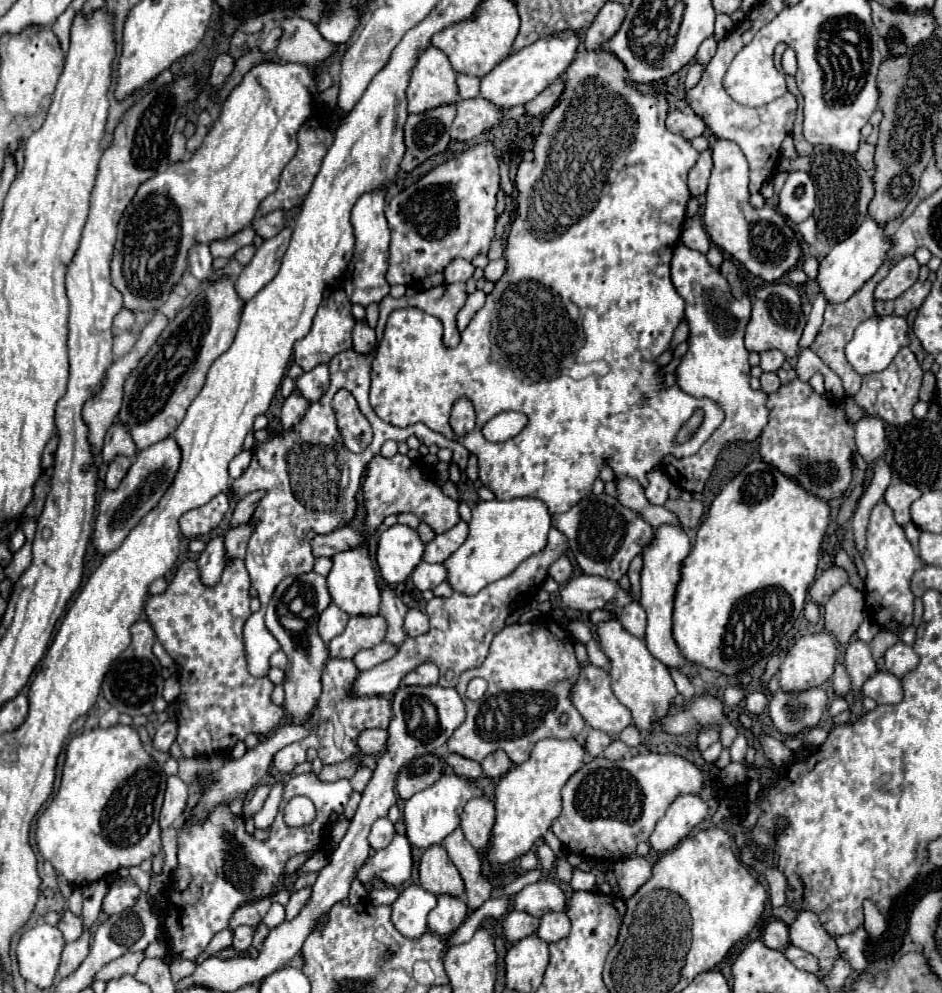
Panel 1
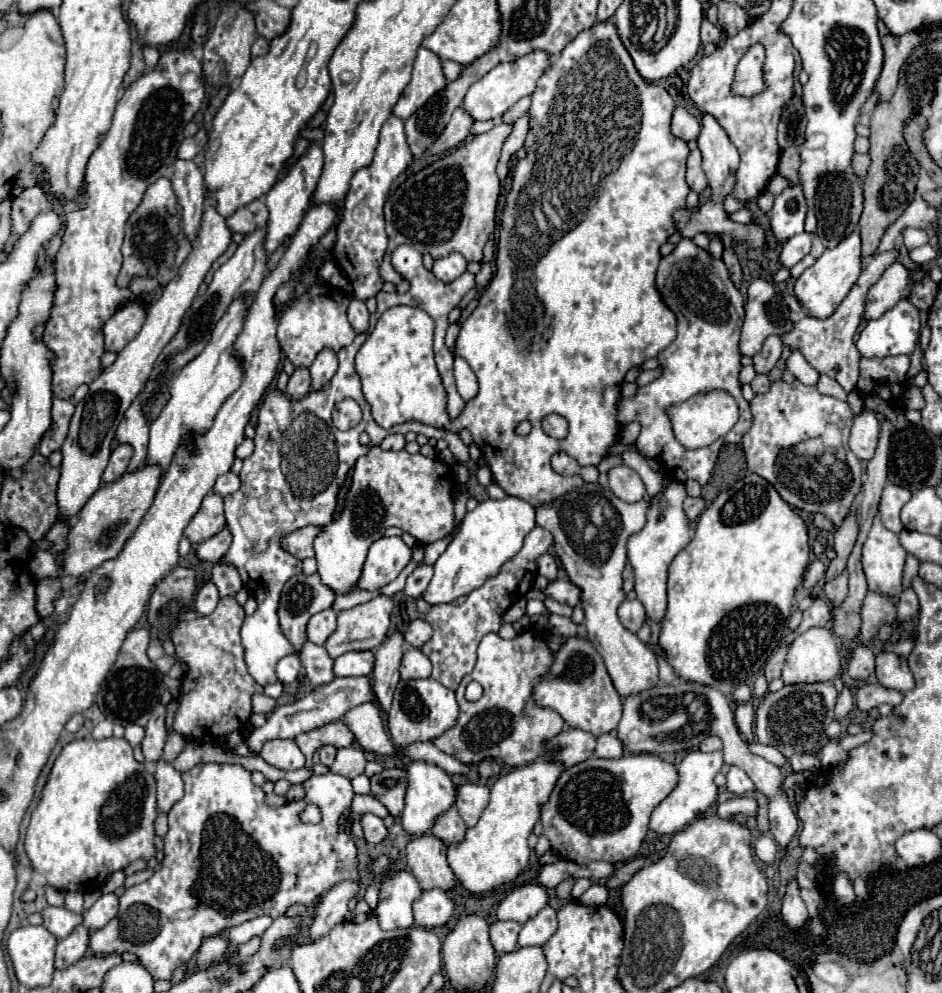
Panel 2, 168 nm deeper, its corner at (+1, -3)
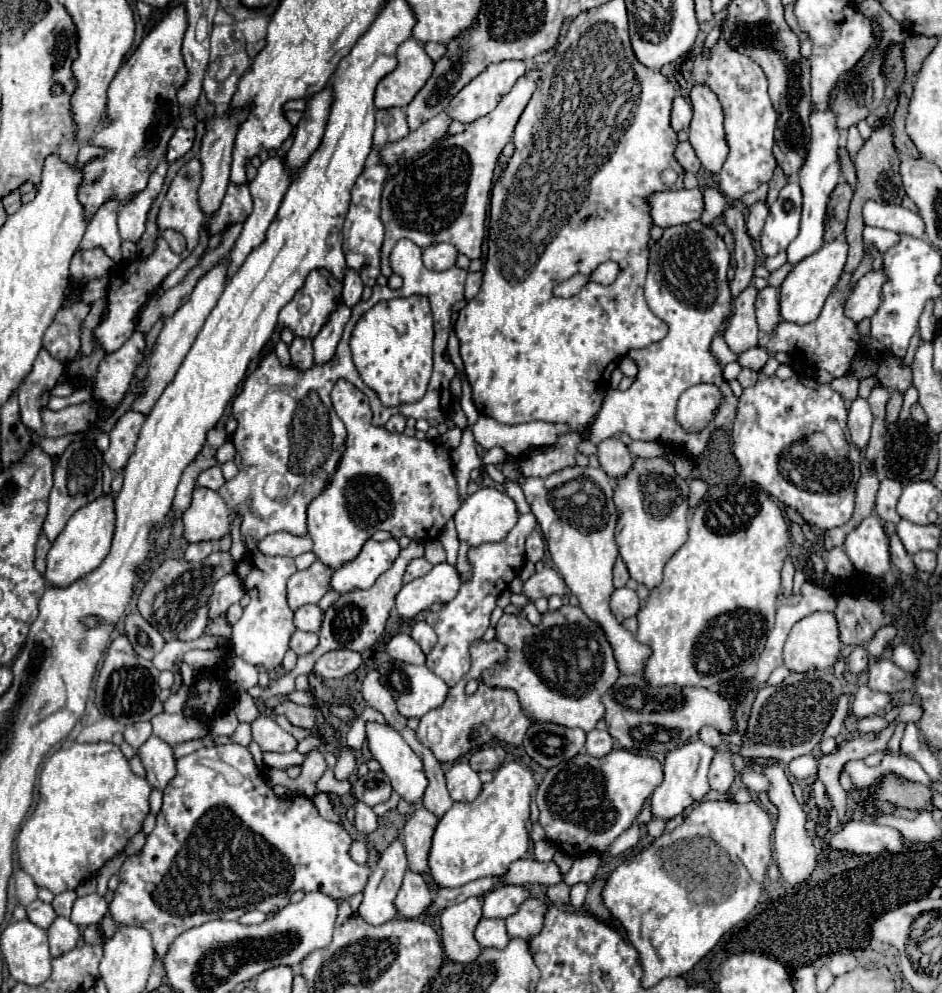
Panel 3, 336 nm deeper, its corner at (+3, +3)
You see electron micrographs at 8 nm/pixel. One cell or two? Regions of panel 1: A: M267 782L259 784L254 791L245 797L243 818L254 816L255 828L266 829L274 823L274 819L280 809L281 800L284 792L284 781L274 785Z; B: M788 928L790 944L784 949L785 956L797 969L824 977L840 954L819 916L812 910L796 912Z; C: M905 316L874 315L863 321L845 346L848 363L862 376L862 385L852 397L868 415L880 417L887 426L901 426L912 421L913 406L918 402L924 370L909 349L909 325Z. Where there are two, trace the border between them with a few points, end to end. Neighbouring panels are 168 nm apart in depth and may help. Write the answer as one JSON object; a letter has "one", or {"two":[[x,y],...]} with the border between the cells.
{"A":{"two":[[271,783],[268,795],[262,806],[253,815]]},"B":{"two":[[790,944],[810,952],[817,959],[819,962],[818,973]]},"C":{"two":[[908,346],[903,346],[894,355],[890,363],[881,370],[862,376]]}}

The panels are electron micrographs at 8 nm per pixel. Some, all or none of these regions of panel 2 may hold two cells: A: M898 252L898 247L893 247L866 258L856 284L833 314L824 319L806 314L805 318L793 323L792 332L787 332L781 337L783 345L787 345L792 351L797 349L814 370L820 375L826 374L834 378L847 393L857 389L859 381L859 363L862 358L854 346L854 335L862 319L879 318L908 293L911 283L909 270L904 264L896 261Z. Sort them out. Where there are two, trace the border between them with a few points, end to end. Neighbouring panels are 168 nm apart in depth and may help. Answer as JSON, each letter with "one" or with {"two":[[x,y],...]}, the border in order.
{"A":{"two":[[896,262],[894,261],[869,288],[864,305],[863,315],[865,317]]}}

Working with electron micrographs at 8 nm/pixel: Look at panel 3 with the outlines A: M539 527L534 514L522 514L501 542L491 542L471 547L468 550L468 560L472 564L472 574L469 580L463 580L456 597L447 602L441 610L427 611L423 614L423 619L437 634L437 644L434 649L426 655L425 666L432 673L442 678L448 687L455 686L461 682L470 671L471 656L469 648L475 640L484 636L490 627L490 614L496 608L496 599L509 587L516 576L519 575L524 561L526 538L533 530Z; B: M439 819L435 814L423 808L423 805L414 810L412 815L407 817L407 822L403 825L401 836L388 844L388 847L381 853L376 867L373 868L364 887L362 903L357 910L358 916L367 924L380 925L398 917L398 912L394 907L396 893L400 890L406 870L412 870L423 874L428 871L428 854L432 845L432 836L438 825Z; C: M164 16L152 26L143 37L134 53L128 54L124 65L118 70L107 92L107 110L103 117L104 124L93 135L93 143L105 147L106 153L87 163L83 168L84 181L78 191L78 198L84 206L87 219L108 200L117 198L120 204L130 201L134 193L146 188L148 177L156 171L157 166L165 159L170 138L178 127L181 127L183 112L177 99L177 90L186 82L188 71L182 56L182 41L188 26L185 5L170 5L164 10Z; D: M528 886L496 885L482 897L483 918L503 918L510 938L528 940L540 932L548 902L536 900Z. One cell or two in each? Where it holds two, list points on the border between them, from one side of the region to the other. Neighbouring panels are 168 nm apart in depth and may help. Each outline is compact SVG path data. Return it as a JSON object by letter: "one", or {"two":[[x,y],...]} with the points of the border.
{"A":"one","B":{"two":[[401,835],[405,852],[409,869]]},"C":"one","D":{"two":[[530,894],[518,907],[505,919]]}}

